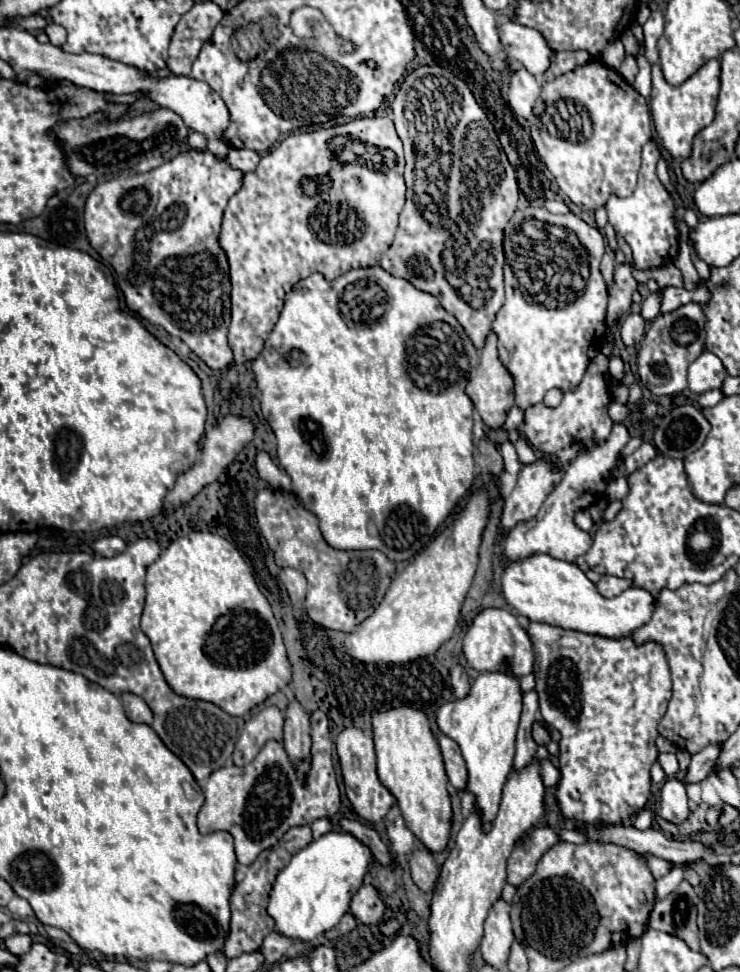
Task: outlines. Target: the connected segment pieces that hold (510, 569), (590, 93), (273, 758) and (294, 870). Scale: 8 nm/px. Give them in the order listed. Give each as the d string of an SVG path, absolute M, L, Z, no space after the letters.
M536 553L522 561L510 561L500 573L500 587L506 605L514 607L530 621L614 639L632 635L634 629L646 625L656 607L654 597L642 589L628 589L618 597L606 599L596 591L594 583L588 581L576 563L554 559L546 553Z
M602 61L584 63L574 71L568 71L550 83L544 83L542 95L534 105L530 129L536 151L550 173L556 177L558 187L572 199L572 203L580 205L586 211L594 211L596 207L604 205L610 195L626 197L634 191L640 169L640 151L652 139L646 99Z
M312 711L310 727L310 769L304 777L296 775L296 767L286 755L282 741L268 741L254 761L244 767L220 767L208 777L204 787L206 801L198 813L198 829L204 835L214 831L230 831L240 865L250 865L264 849L274 847L288 829L312 825L316 819L334 817L338 813L340 791L332 763L328 715L322 711Z
M330 831L294 853L288 867L278 873L268 901L268 913L274 917L276 929L286 937L304 941L312 941L332 929L350 909L350 899L360 889L370 861L372 851L344 831Z

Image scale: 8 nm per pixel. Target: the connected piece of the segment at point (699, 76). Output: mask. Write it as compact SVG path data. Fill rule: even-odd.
M710 59L678 87L672 87L664 81L664 77L658 77L658 69L660 69L658 65L652 65L652 95L650 95L652 119L662 139L662 145L672 153L672 157L686 159L690 157L694 137L714 119L716 99L720 91L720 63L716 59Z

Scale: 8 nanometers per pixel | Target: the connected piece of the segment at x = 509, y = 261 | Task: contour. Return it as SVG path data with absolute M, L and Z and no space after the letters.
M544 207L516 209L510 223L504 227L504 287L506 301L500 307L492 329L498 335L498 353L506 369L514 377L516 405L528 409L542 403L546 391L558 387L562 391L574 389L592 357L594 335L604 335L606 319L606 283L600 275L600 259L606 251L604 235L568 211L566 215L554 215Z

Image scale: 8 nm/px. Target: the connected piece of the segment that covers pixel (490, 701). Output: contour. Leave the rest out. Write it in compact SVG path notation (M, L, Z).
M488 671L480 673L472 683L472 691L466 699L456 699L444 703L436 713L436 723L440 731L452 737L460 749L468 767L468 791L474 793L476 809L480 809L484 829L490 829L496 817L500 795L514 761L514 741L522 711L522 691L520 681L510 671Z

